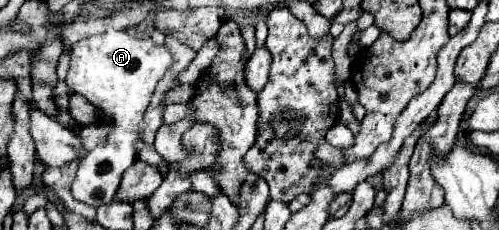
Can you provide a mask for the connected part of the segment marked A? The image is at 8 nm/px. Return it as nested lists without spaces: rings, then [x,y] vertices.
[[[106,28],[104,34],[96,34],[76,42],[70,52],[70,70],[66,76],[68,88],[88,98],[94,108],[108,116],[110,132],[104,144],[90,150],[78,164],[70,192],[76,200],[98,208],[114,200],[122,174],[136,162],[134,144],[144,130],[144,112],[150,104],[158,80],[170,70],[174,56],[166,46],[158,46],[152,40],[136,40],[124,30]]]

